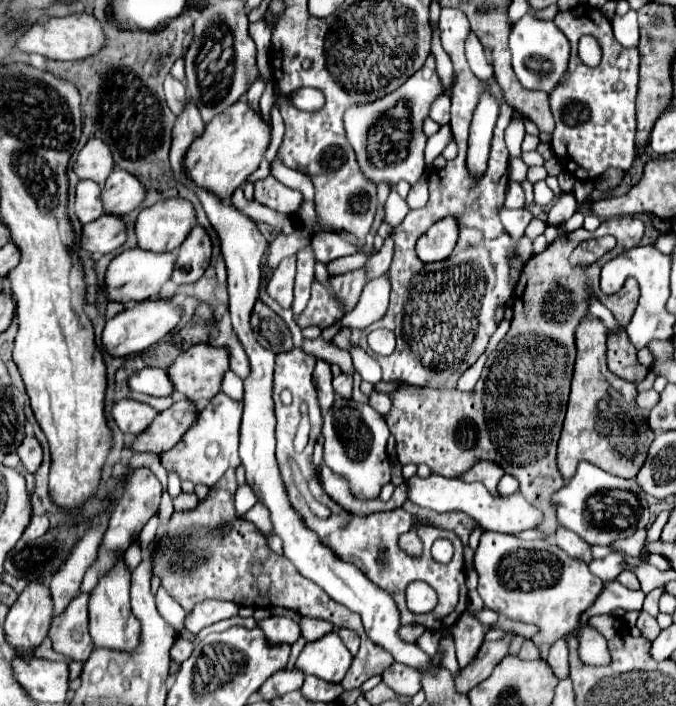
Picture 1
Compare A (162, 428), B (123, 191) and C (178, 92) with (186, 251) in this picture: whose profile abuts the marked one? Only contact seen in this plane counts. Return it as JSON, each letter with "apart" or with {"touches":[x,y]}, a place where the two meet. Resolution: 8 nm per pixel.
{"A":"apart","B":"apart","C":"apart"}

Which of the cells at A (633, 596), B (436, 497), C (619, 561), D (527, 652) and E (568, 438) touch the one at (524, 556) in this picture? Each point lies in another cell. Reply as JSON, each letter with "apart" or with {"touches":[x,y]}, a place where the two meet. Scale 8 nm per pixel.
{"A":{"touches":[591,606]},"B":{"touches":[498,531]},"C":{"touches":[595,574]},"D":{"touches":[535,646]},"E":"apart"}

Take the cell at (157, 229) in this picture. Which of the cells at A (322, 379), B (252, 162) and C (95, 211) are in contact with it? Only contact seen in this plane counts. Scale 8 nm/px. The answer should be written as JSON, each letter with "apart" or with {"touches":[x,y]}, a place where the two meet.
{"A":"apart","B":"apart","C":"apart"}

